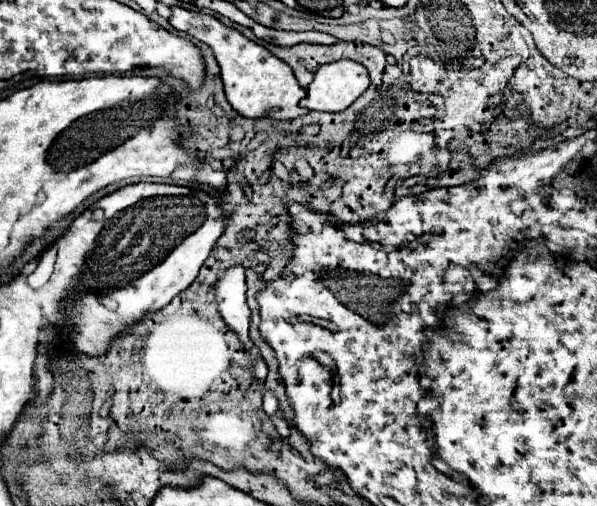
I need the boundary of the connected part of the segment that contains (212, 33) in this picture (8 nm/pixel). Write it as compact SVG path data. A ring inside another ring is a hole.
M172 7L170 25L206 43L214 51L216 61L220 65L220 75L224 81L226 99L230 101L234 111L238 111L242 117L246 119L260 119L260 117L296 119L306 113L306 109L298 105L298 101L306 95L306 89L298 83L292 69L278 57L270 55L268 49L264 49L262 45L256 45L254 41L246 39L240 31L222 25L212 15L188 11L182 7Z

